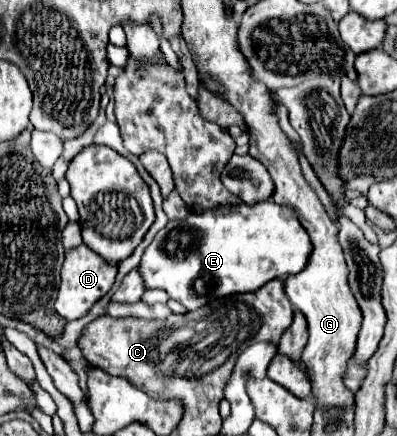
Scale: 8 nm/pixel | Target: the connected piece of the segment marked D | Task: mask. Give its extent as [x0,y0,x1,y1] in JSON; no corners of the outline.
[55,243,117,321]

